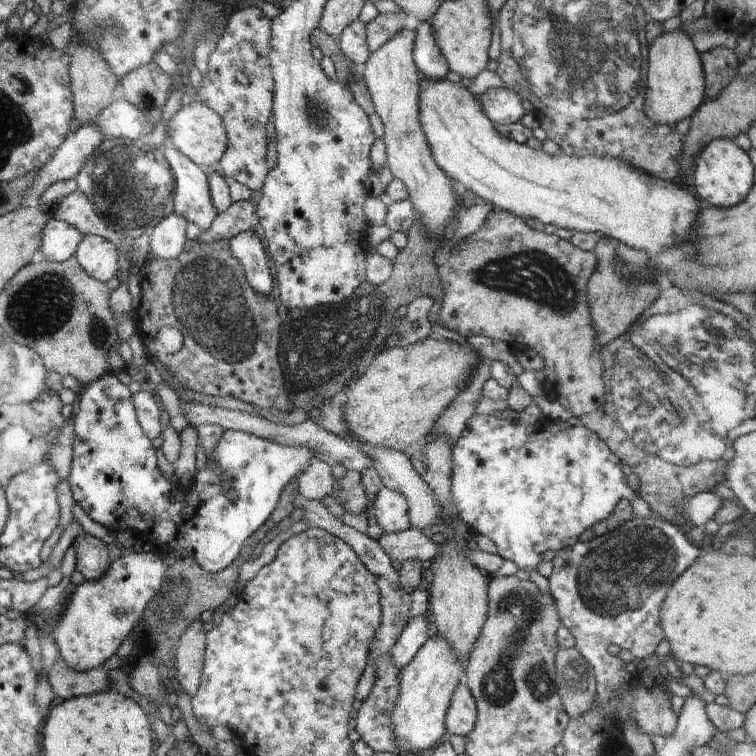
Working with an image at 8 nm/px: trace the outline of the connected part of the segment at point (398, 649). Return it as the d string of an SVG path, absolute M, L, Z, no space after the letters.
M419 615L411 618L404 627L402 634L390 649L390 662L396 668L404 668L429 639L428 621L427 615Z

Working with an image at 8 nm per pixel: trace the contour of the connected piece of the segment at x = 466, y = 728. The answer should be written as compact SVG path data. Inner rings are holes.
M467 683L458 684L446 713L445 725L450 734L466 736L476 724L477 706Z

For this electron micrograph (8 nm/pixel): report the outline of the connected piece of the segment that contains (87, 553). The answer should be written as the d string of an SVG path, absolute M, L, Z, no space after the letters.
M83 531L74 538L72 547L76 552L75 568L85 580L98 580L106 574L111 562L108 549L102 540Z

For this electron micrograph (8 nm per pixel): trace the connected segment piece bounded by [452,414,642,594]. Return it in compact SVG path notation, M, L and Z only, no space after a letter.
M475 414L468 419L460 438L452 447L452 502L460 514L460 518L466 526L474 533L488 536L497 547L497 553L506 560L512 560L518 568L530 572L530 581L534 582L542 594L550 594L548 578L544 577L536 569L538 563L542 560L542 554L548 550L559 551L566 547L576 544L582 533L594 526L597 522L602 522L610 516L610 513L616 508L617 502L622 499L633 501L640 496L640 490L634 490L628 484L627 477L622 472L623 463L620 463L617 456L594 434L586 428L579 417L571 417L565 422L552 420L547 417L541 418L535 425L522 422L510 422L504 418L496 418L494 414Z

